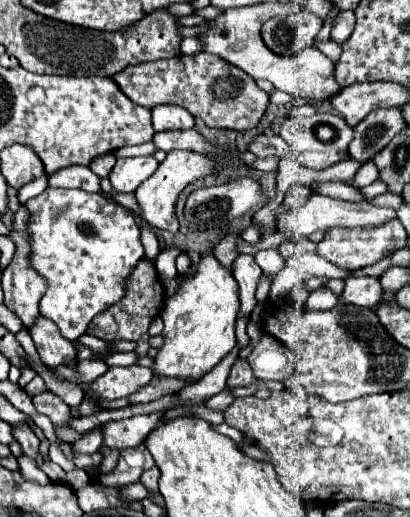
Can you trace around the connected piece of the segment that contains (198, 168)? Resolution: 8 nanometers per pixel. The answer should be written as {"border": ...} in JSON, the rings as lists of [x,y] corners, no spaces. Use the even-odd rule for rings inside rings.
{"border":[[[168,151],[166,159],[158,165],[158,169],[154,171],[154,175],[150,175],[144,183],[140,183],[140,187],[134,191],[136,203],[142,209],[142,221],[156,231],[170,231],[176,233],[178,231],[178,219],[174,215],[174,205],[176,205],[176,197],[178,193],[188,185],[194,183],[200,177],[206,177],[214,171],[214,161],[208,159],[202,153],[192,153],[192,151]]]}

